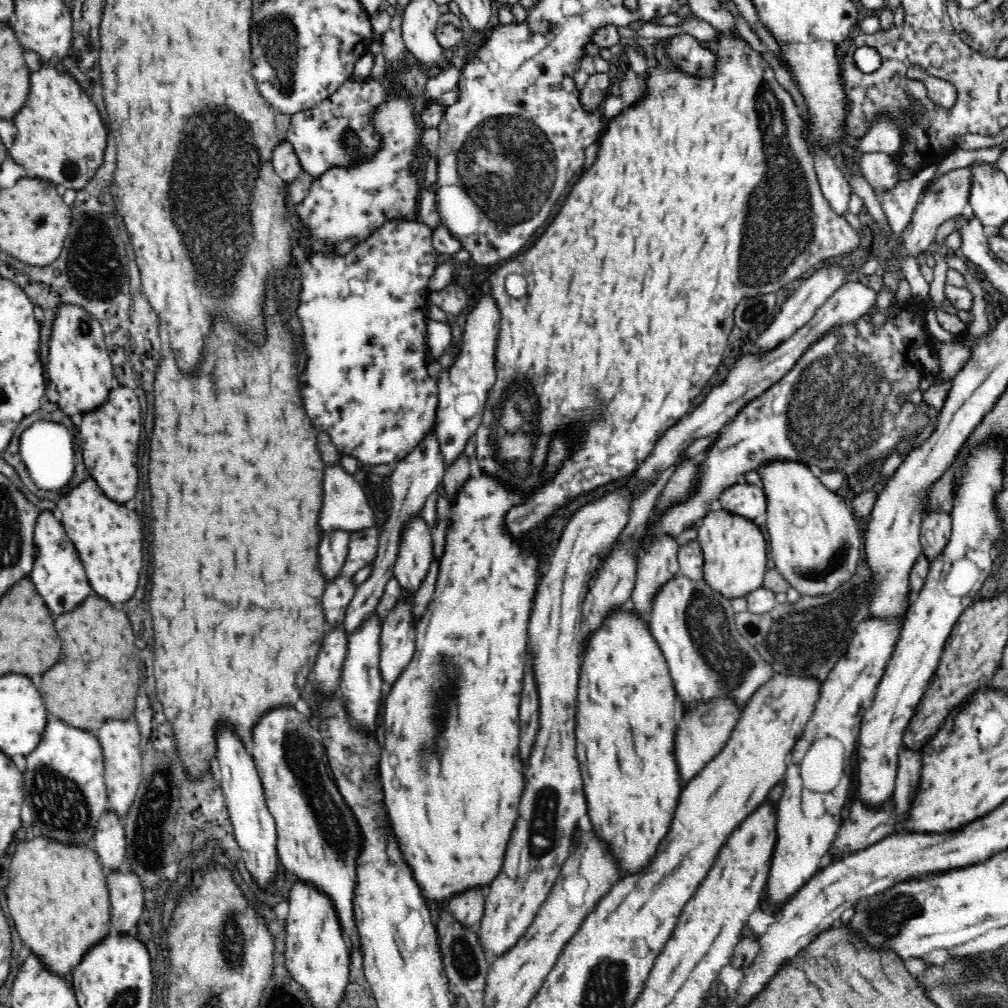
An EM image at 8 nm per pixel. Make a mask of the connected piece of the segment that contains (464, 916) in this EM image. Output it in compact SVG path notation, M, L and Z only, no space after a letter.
M482 887L469 888L460 895L451 896L446 900L449 910L464 927L471 930L472 924L482 920L485 912L485 893Z

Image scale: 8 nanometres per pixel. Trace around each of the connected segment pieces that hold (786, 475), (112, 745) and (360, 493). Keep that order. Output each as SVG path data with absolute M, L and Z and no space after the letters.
M770 461L769 463L759 466L757 469L760 480L762 481L762 489L767 500L766 532L768 532L768 540L770 540L770 556L772 556L772 562L776 565L775 569L784 576L784 579L786 579L786 582L791 587L794 587L794 589L800 593L800 596L821 599L825 594L834 592L838 587L843 585L843 582L846 582L854 572L856 572L856 568L858 568L859 562L863 556L862 539L846 494L844 492L830 491L826 486L824 486L824 484L822 484L820 479L818 479L818 475L815 475L808 465L802 464L798 461Z
M108 720L100 728L92 731L102 747L104 755L104 782L112 808L123 817L134 802L142 776L141 732L136 720Z
M341 463L326 467L323 500L322 508L320 508L320 520L318 520L318 526L320 526L322 534L335 530L360 530L372 527L375 524L374 510L370 506L370 502L368 502L362 485L360 486L358 483L358 476L344 471Z

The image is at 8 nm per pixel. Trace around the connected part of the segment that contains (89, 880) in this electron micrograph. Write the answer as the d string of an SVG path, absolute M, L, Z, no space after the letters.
M36 836L20 842L10 866L6 902L16 932L48 968L66 975L108 934L110 898L98 854L88 846L68 846Z

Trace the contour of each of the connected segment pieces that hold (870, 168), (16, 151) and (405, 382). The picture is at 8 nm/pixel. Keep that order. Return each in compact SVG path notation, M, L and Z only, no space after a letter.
M885 152L864 153L859 160L859 168L863 177L874 189L874 192L892 190L898 184L897 162Z
M42 66L32 72L30 96L12 122L18 128L18 134L10 148L10 156L26 168L30 178L46 178L54 184L62 184L64 189L79 191L102 166L104 150L100 150L100 146L106 146L106 130L100 130L102 120L94 102L66 71Z
M390 220L382 228L372 232L366 240L360 240L360 244L354 244L352 250L343 256L334 255L335 249L315 252L308 262L302 264L302 292L300 292L300 304L296 313L300 317L302 332L304 334L304 350L308 354L308 366L304 368L300 376L302 396L304 396L304 408L310 420L318 430L324 430L330 435L332 443L338 452L344 455L356 457L362 465L395 464L410 454L420 441L435 426L438 387L437 381L428 375L427 356L430 355L426 336L426 323L428 322L426 305L430 305L431 291L428 288L430 277L438 265L436 260L437 250L433 247L431 239L433 231L423 222L414 220Z

